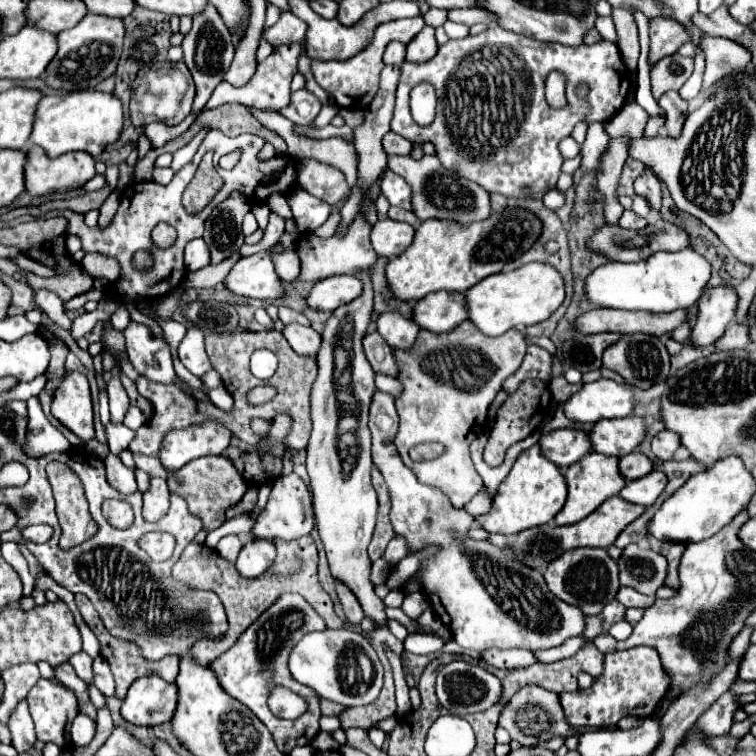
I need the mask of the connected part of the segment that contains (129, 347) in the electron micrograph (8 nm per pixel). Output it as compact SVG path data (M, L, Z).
M134 321L129 323L123 335L129 361L142 377L164 385L174 385L178 375L164 339L154 336L148 326Z

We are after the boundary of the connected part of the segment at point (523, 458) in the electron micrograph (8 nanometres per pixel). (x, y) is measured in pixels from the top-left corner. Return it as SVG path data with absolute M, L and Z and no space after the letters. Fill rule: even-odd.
M534 445L528 451L520 453L508 477L498 485L492 501L492 509L486 515L476 517L476 521L488 533L516 535L518 531L552 521L552 517L564 507L564 503L566 503L566 481L562 473L554 463L550 463L540 453L540 447Z

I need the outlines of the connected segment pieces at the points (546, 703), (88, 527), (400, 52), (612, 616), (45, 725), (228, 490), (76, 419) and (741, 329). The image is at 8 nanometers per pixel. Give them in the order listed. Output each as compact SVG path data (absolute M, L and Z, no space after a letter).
M536 685L524 687L504 707L498 725L504 727L510 733L510 737L516 739L520 745L528 745L528 747L552 739L552 735L568 737L568 735L572 735L576 731L574 731L574 727L570 727L568 723L564 723L564 715L560 713L560 701L556 701L556 697L558 697L556 693L540 689Z
M59 461L48 463L46 473L54 491L56 513L62 527L60 547L70 549L92 537L96 533L96 523L88 513L88 501L76 473Z
M390 43L384 51L384 63L392 63L392 65L400 65L406 57L406 47L402 43Z
M612 601L612 605L606 605L604 607L604 613L602 613L602 617L604 617L604 623L606 625L612 625L612 623L618 623L618 621L622 621L624 619L624 605L620 605L618 601Z
M40 679L28 693L28 705L34 719L36 739L68 749L72 743L70 723L79 713L74 691L66 691L48 679Z
M206 456L190 461L176 473L168 475L168 487L188 503L188 511L202 521L202 531L212 531L224 523L226 509L242 501L248 485L240 477L236 465L225 456Z
M68 371L64 375L64 381L54 391L52 415L72 433L76 433L82 441L94 437L92 399L86 375L78 371Z
M732 321L724 335L716 341L716 351L730 351L730 349L744 349L750 343L748 327L742 323Z

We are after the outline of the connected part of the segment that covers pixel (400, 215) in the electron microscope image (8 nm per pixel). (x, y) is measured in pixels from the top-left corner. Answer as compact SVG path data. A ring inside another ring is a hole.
M390 207L390 209L388 209L388 217L390 217L390 219L394 219L394 221L410 223L410 225L416 225L416 223L418 223L418 217L416 217L412 211L406 211L406 209Z

